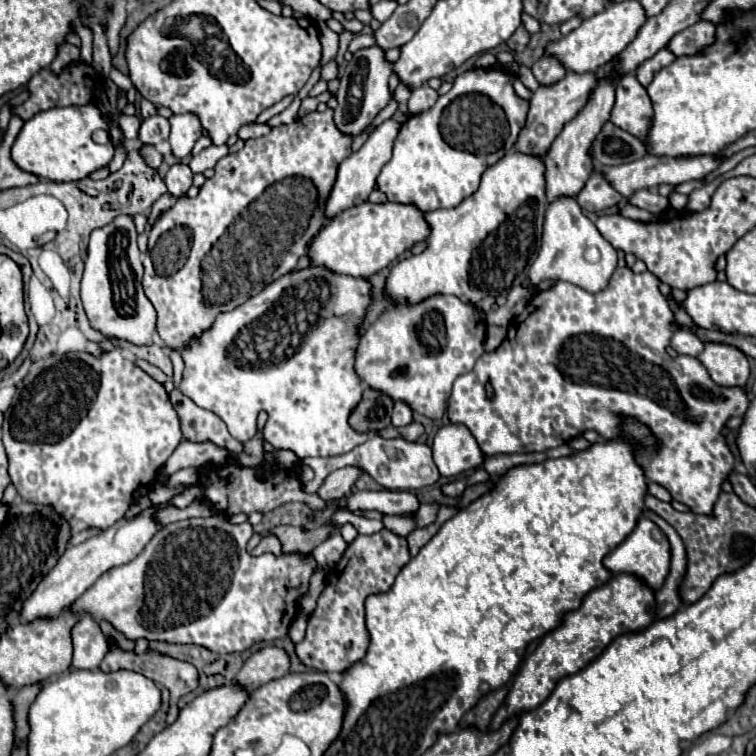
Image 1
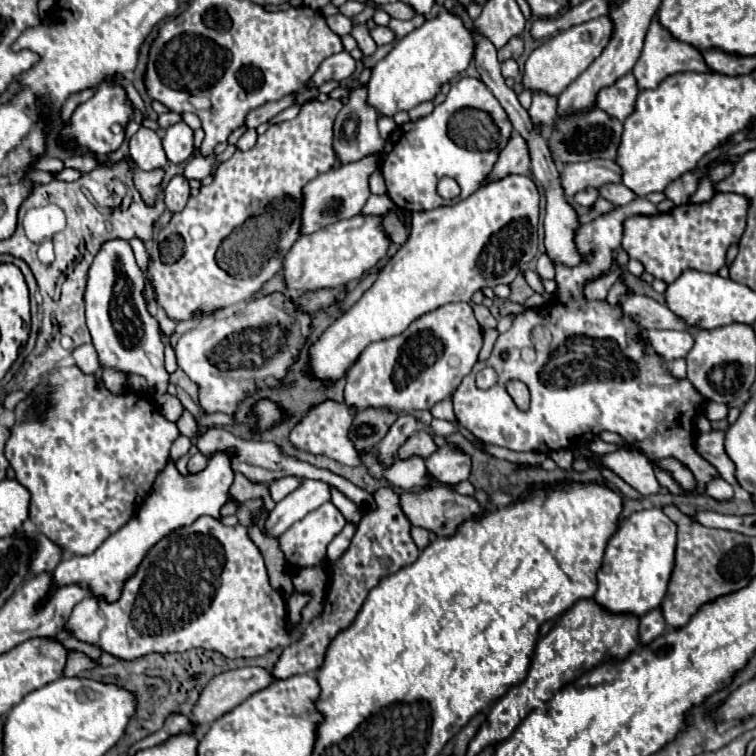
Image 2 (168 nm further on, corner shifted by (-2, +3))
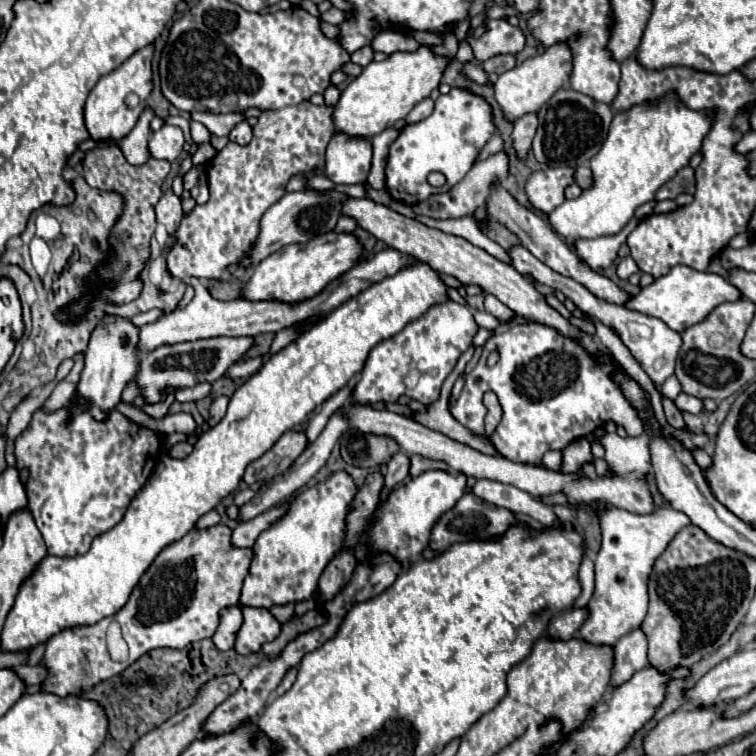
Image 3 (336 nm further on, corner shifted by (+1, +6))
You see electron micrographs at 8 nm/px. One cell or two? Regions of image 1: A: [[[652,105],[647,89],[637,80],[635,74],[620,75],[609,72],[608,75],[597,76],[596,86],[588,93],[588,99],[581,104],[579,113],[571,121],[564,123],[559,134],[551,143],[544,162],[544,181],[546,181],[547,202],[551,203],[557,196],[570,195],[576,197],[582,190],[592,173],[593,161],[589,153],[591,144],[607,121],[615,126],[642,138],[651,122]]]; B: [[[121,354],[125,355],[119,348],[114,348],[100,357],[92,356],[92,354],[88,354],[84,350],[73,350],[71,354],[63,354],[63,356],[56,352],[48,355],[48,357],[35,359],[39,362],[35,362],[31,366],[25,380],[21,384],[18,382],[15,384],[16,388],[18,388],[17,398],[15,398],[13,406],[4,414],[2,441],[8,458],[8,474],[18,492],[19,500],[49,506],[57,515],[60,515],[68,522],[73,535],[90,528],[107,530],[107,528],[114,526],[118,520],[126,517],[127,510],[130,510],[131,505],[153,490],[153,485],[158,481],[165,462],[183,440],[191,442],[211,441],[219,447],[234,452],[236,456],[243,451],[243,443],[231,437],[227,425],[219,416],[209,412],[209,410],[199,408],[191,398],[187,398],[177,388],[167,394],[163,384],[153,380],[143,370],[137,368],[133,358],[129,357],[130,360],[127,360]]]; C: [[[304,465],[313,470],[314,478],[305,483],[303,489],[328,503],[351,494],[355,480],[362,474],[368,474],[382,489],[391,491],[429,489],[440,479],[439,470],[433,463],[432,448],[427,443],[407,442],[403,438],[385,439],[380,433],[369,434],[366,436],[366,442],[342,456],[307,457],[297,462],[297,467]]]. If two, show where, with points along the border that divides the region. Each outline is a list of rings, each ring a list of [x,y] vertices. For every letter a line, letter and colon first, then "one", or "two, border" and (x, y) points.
A: two, border (622, 75), (615, 86), (615, 97), (610, 109), (610, 120)
B: two, border (168, 394), (170, 403), (177, 415), (183, 439)
C: two, border (362, 473), (353, 465), (335, 469), (319, 484), (315, 494)

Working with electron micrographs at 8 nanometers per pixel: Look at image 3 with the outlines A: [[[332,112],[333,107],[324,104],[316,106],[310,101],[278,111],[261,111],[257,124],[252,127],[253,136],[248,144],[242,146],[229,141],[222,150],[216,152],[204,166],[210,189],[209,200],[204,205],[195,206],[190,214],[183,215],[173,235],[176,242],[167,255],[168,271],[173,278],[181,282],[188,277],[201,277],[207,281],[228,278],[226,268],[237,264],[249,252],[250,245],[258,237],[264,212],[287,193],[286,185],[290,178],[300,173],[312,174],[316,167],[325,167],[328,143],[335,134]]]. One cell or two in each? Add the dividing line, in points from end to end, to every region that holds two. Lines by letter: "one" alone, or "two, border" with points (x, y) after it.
A: one

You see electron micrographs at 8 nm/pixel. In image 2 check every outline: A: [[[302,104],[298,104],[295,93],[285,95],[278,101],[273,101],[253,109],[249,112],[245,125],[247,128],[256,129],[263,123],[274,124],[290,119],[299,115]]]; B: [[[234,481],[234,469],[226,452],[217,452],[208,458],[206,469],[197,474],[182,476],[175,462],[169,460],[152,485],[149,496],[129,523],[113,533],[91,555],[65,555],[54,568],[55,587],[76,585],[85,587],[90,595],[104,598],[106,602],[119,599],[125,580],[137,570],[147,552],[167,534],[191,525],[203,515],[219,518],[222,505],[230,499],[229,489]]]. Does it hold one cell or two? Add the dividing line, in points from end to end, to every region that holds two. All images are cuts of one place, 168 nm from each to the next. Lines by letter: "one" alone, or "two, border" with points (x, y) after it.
A: two, border (297, 104), (295, 103), (284, 108), (267, 121)
B: one

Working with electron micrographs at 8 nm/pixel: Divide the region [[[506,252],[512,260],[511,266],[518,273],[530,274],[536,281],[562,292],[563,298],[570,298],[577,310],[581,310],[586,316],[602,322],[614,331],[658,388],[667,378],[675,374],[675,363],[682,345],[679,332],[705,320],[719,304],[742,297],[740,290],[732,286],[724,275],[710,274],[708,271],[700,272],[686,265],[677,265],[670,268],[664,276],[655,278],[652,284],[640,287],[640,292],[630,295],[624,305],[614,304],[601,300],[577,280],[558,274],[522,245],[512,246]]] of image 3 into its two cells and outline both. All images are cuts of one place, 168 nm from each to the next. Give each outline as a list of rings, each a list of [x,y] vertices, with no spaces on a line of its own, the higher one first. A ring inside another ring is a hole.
[[[522,245],[512,246],[506,252],[510,260],[512,260],[511,266],[518,273],[522,275],[530,274],[536,281],[550,286],[550,288],[558,292],[562,292],[563,298],[570,298],[577,310],[581,310],[586,316],[602,322],[607,328],[614,331],[620,337],[620,341],[623,342],[624,346],[630,350],[630,354],[632,354],[637,364],[642,367],[642,370],[646,372],[646,375],[649,376],[650,380],[658,388],[666,382],[667,378],[675,374],[675,363],[682,345],[682,338],[679,332],[670,330],[666,324],[662,323],[662,320],[655,318],[655,316],[647,316],[646,314],[642,314],[642,312],[629,310],[624,305],[601,300],[601,298],[595,296],[594,293],[590,292],[586,286],[583,286],[577,280],[562,276],[562,274],[558,274],[558,272],[540,262],[538,258],[534,257]]]
[[[677,265],[670,268],[664,276],[655,278],[652,284],[640,287],[640,292],[630,295],[624,306],[647,316],[655,316],[670,330],[682,332],[685,328],[705,320],[719,304],[732,302],[740,297],[742,297],[740,290],[732,286],[724,275],[710,274],[708,271],[700,272],[686,265]]]

